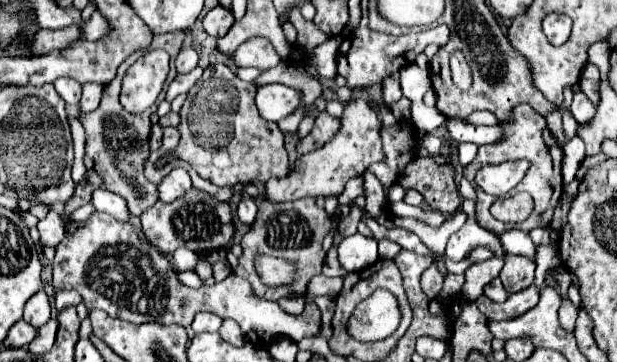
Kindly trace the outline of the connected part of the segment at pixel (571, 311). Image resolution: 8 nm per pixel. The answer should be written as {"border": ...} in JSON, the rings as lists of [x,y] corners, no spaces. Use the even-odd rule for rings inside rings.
{"border":[[[565,296],[563,304],[559,308],[559,322],[565,330],[573,330],[575,328],[575,318],[577,318],[577,308],[575,304]]]}

